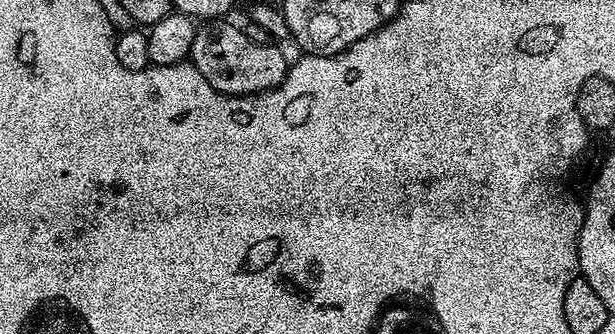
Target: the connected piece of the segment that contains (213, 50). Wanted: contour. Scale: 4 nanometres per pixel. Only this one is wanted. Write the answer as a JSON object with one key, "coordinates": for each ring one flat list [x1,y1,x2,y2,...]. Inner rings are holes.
{"coordinates":[[219,18,217,20,208,20,202,23,199,23,196,27,196,38,192,38,192,50,190,51,188,60,189,63,196,66,196,70,200,70,200,74,204,74,204,78,208,78,208,86,212,86,216,89,217,92,223,92,226,96,251,96,254,92,267,92,270,88,275,88,276,85,281,82,286,76,286,69,288,67,288,60,285,60,284,57,278,56,278,52,273,43,268,44,254,44,252,38,248,38,245,27,239,26,237,28,234,24,229,24,229,19]]}

